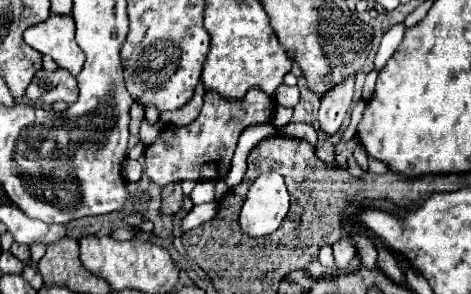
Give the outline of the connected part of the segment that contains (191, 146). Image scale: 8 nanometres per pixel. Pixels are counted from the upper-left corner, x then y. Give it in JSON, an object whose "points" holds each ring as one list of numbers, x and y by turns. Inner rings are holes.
{"points":[[260,88,246,92,242,100,226,100,220,94,206,92,200,116,188,126,164,126,162,134,146,148,146,174,158,184,166,186,170,182,184,180,204,180,214,178,216,170,228,170,240,132,250,124,270,122,274,114,274,102]]}

